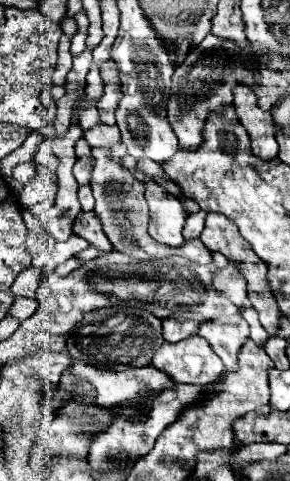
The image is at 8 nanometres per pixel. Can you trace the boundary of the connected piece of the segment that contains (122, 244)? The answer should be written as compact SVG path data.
M121 142L115 146L109 146L109 148L93 148L95 172L93 172L91 188L93 188L93 196L95 196L95 212L99 214L99 218L103 222L103 230L105 230L107 238L111 240L113 248L135 258L135 260L153 260L153 258L165 258L171 254L179 254L179 256L185 256L193 262L209 264L211 252L201 240L185 242L183 246L175 248L175 252L173 252L169 246L161 246L159 242L155 242L149 236L149 232L147 232L149 206L147 206L145 196L143 196L143 184L137 178L133 178L131 172L121 168L119 160L123 156L127 156L127 148Z

